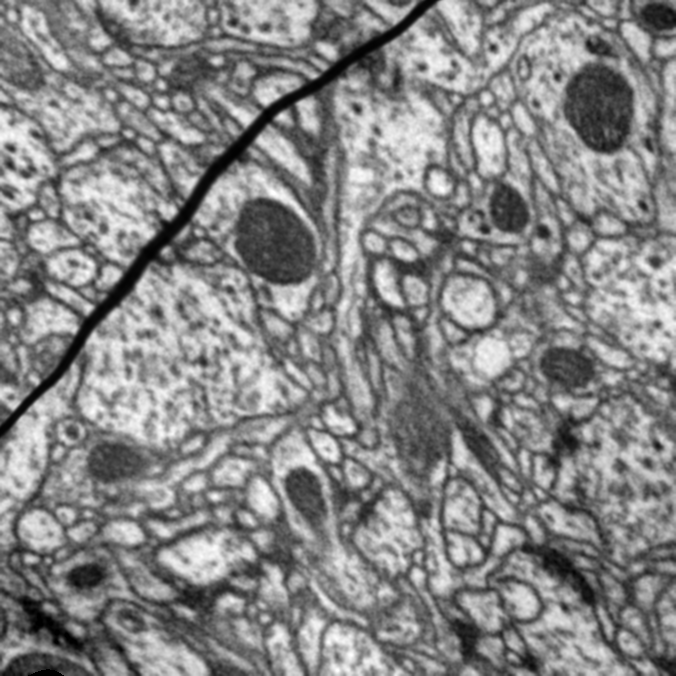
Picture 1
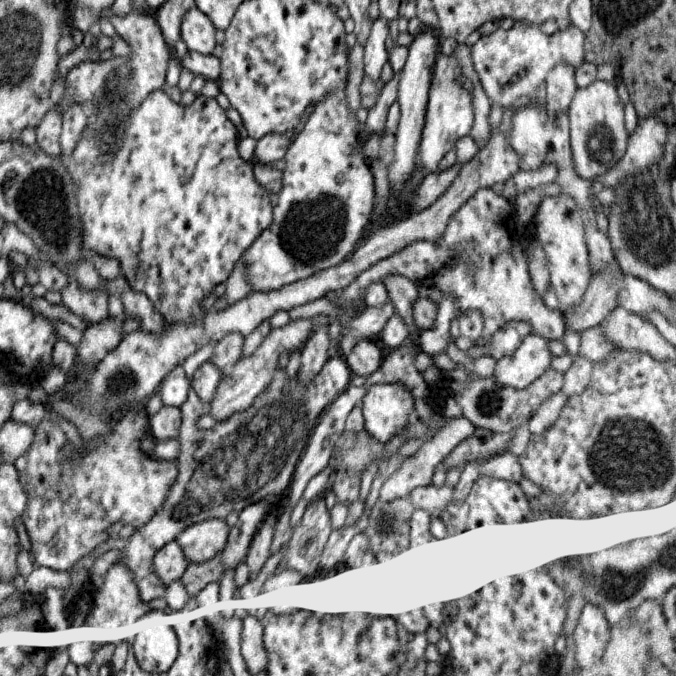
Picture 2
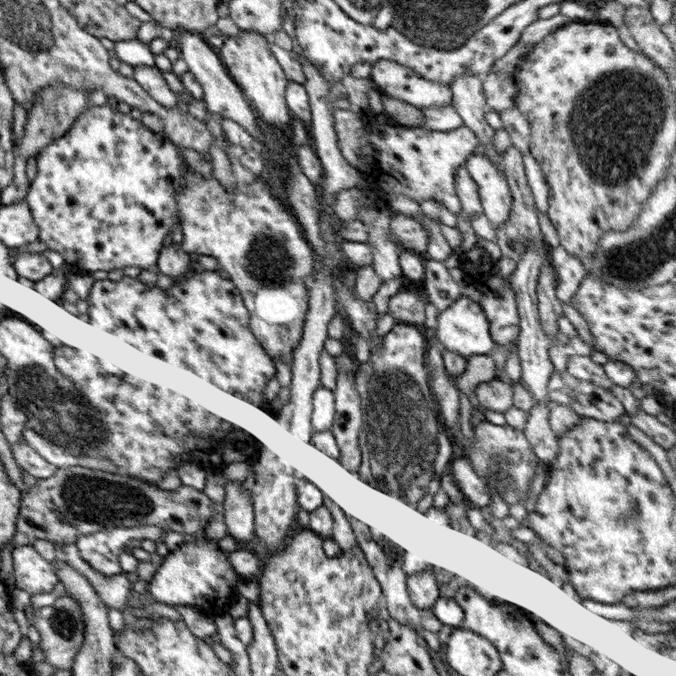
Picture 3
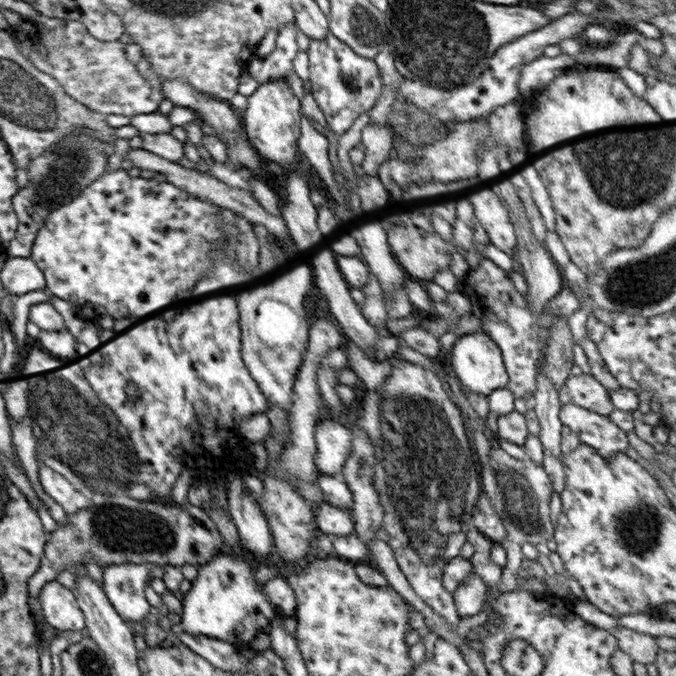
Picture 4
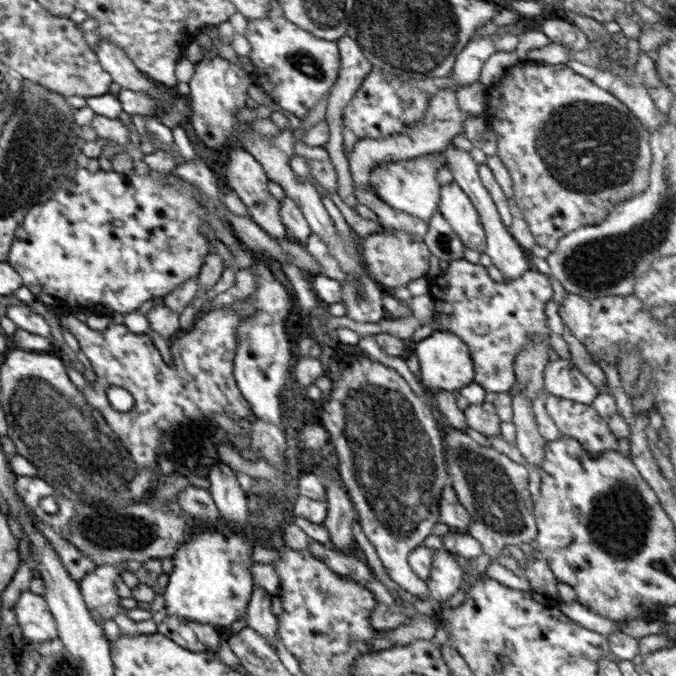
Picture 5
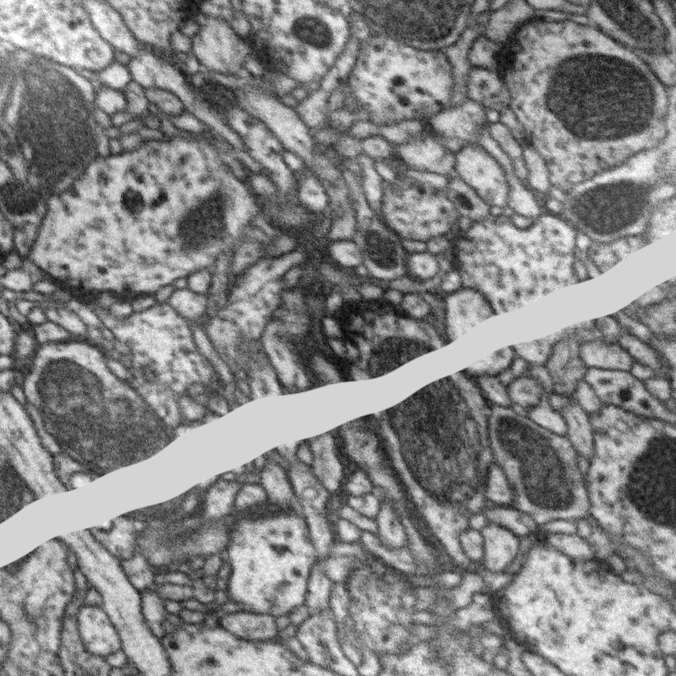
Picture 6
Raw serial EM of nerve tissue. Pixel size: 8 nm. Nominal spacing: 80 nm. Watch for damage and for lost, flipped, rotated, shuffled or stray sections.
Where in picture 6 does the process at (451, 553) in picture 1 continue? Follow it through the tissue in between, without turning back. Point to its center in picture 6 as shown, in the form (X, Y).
(501, 547)

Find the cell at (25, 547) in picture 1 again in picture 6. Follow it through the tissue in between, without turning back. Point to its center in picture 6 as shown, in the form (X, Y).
(98, 634)

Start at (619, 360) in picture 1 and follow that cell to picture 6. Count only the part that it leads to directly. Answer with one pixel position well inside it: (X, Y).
(598, 354)

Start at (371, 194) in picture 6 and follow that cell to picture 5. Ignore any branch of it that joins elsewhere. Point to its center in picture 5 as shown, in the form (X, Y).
(354, 67)

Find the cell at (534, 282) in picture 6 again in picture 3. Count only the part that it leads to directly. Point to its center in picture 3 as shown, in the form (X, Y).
(480, 271)

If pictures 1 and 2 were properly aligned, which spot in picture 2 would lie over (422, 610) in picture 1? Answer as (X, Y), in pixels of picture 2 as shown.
(82, 556)

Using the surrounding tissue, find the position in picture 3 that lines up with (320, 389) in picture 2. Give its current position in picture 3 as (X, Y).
(403, 361)

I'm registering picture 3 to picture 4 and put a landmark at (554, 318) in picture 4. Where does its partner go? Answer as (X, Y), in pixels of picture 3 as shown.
(544, 294)

